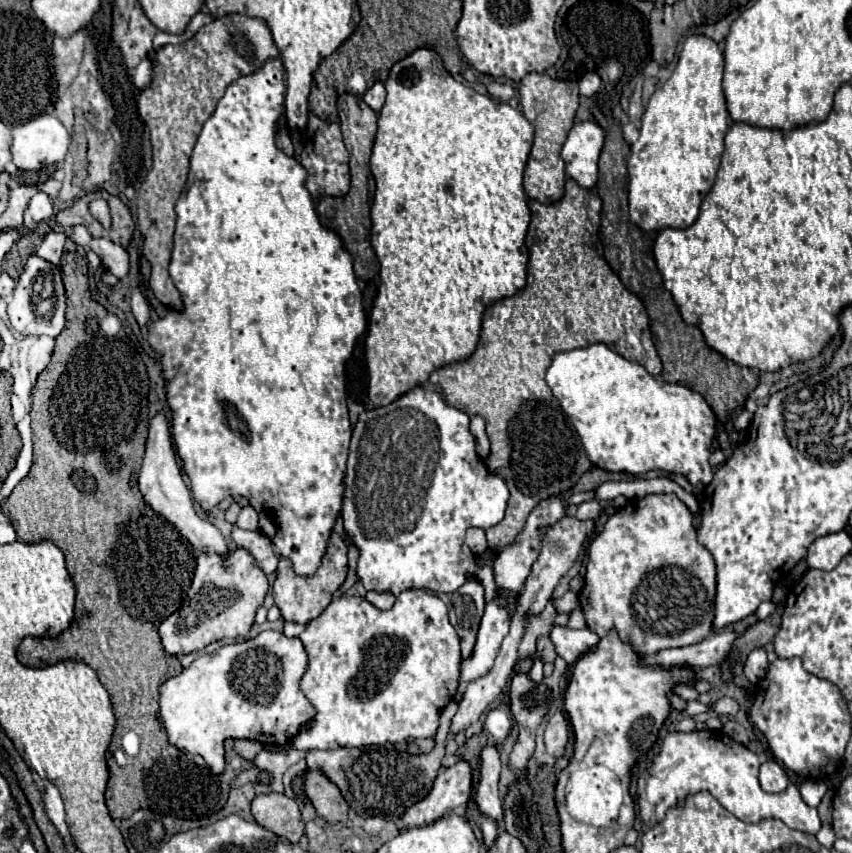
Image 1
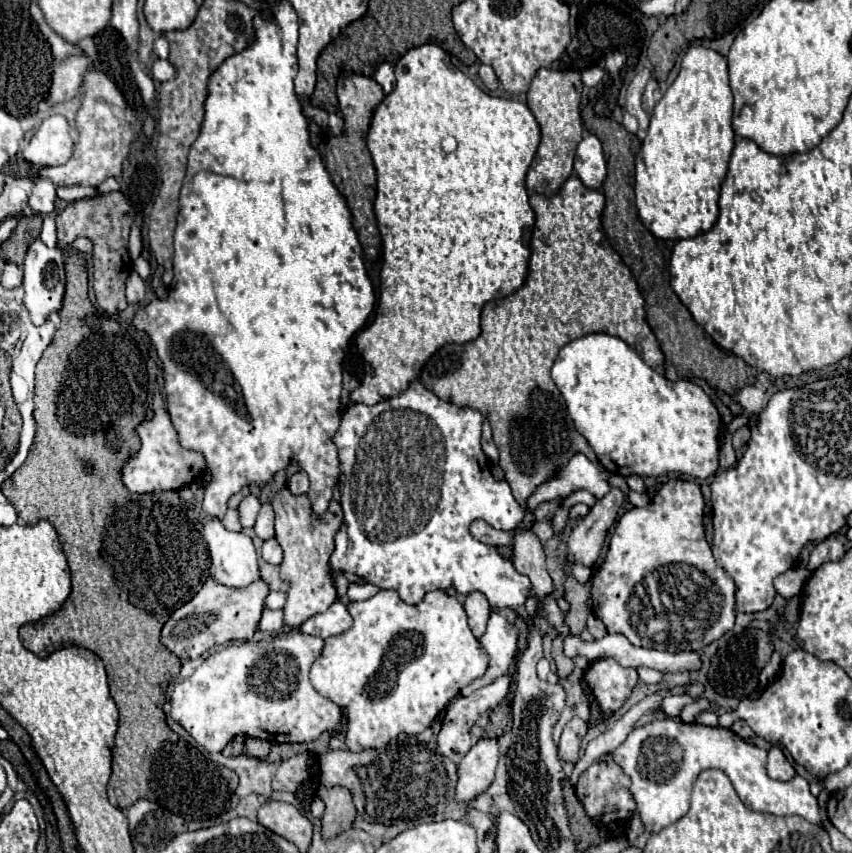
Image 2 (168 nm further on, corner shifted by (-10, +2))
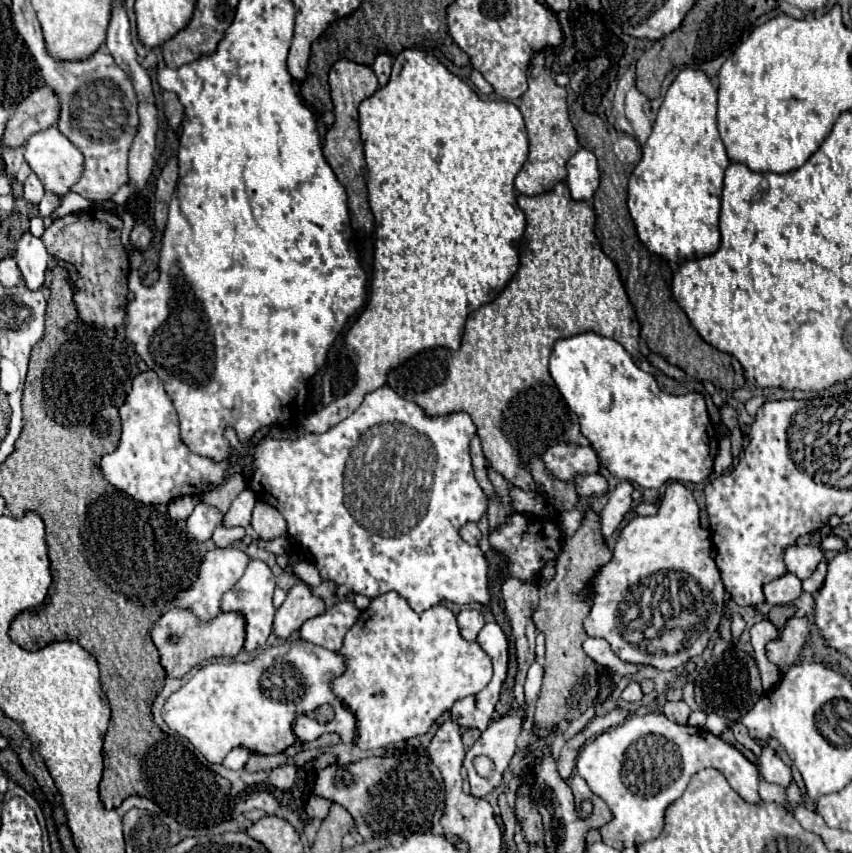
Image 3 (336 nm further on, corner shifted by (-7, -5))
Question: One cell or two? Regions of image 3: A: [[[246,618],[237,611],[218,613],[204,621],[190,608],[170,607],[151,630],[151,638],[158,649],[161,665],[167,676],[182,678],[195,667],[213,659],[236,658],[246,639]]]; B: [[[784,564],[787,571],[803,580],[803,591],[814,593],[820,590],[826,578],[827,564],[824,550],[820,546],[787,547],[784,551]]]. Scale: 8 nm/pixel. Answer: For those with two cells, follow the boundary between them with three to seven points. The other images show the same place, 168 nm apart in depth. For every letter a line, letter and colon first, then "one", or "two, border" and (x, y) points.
A: one
B: two, border (824, 561), (821, 561), (810, 576), (803, 580)

